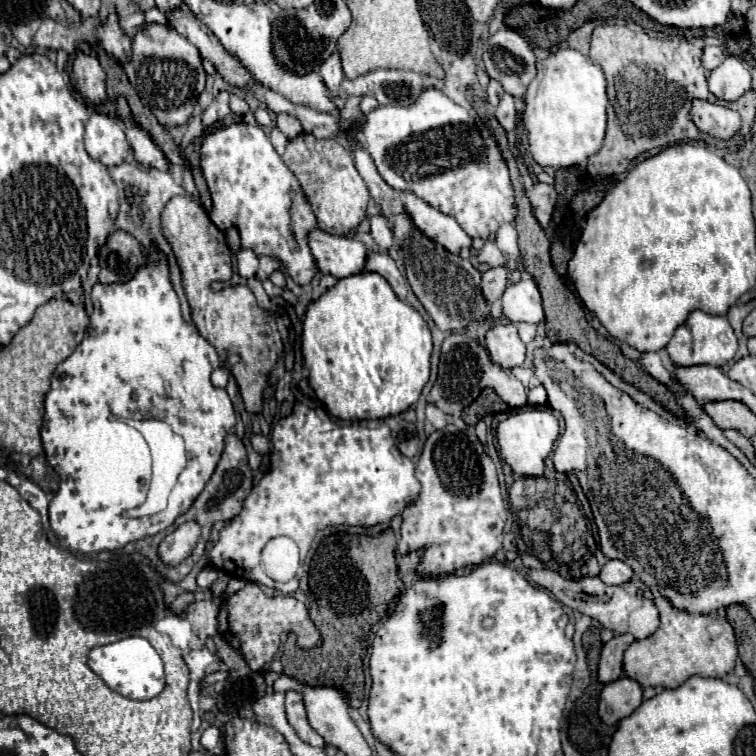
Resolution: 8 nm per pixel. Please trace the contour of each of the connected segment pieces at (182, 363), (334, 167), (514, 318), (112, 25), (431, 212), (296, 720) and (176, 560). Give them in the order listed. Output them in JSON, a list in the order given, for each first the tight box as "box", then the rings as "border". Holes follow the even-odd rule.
[{"box":[42,252,236,554],"border":[[[150,252],[148,264],[140,268],[130,282],[108,286],[96,284],[92,288],[92,302],[94,312],[90,314],[90,328],[84,340],[52,374],[52,386],[44,400],[46,412],[42,426],[42,444],[48,464],[60,476],[60,488],[50,502],[50,526],[62,548],[84,554],[116,550],[128,542],[164,532],[172,526],[174,520],[192,506],[204,484],[210,480],[220,460],[225,436],[236,424],[228,392],[214,388],[210,382],[212,370],[220,366],[218,354],[198,334],[198,330],[182,318],[180,302],[172,288],[164,256]],[[140,418],[166,420],[186,442],[188,466],[182,470],[178,484],[170,494],[168,508],[154,516],[132,516],[134,508],[146,500],[152,478],[152,456],[148,442],[134,426],[126,424],[126,420]],[[102,466],[110,466],[112,470],[112,492],[110,470]]]},{"box":[284,134,370,234],"border":[[[298,134],[288,142],[284,152],[286,166],[298,178],[314,214],[318,220],[318,228],[330,234],[348,234],[354,230],[366,216],[366,206],[370,200],[370,192],[360,178],[354,156],[336,140],[316,140],[312,134]]]},{"box":[502,263,544,324],"border":[[[518,263],[518,269],[521,273],[520,282],[516,282],[516,284],[512,284],[504,290],[504,294],[502,294],[502,312],[514,324],[518,324],[518,322],[540,324],[540,322],[544,322],[542,294],[538,290],[534,278],[521,263]]]},{"box":[98,16,130,62],"border":[[[110,16],[100,28],[98,28],[98,38],[102,48],[114,56],[118,62],[126,62],[130,58],[130,38],[124,36],[118,24],[118,16]]]},{"box":[404,192,472,252],"border":[[[404,192],[404,212],[408,212],[410,220],[420,232],[424,232],[424,236],[444,246],[448,252],[458,252],[472,242],[472,238],[460,228],[460,224],[452,216],[446,216],[440,210],[432,208],[414,192]]]},{"box":[286,690,326,746],"border":[[[292,690],[286,692],[286,712],[288,712],[290,724],[294,726],[296,734],[304,742],[308,742],[312,746],[326,746],[326,740],[308,722],[308,714],[306,714],[306,708],[304,708],[304,698],[300,696],[300,692],[292,692]]]},{"box":[158,522,200,566],"border":[[[184,522],[162,540],[158,548],[162,562],[168,566],[180,564],[192,552],[198,538],[200,538],[200,526],[196,522]]]}]

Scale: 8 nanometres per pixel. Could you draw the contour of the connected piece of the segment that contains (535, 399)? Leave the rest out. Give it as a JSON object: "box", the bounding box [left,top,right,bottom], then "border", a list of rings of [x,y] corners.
{"box":[527,386,547,405],"border":[[[538,386],[529,391],[527,403],[529,405],[545,405],[547,403],[547,393],[543,386]]]}

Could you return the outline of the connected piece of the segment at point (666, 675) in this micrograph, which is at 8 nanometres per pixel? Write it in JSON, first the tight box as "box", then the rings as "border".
{"box":[624,596,738,688],"border":[[[656,596],[654,604],[660,610],[658,630],[644,640],[632,642],[624,652],[624,672],[630,678],[634,678],[640,686],[678,688],[690,676],[724,678],[734,670],[738,648],[734,628],[726,618],[722,618],[722,628],[716,628],[714,624],[718,622],[718,618],[710,614],[692,614],[678,610],[664,596]]]}

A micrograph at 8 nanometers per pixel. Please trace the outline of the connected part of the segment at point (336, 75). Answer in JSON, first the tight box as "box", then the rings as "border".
{"box":[320,52,344,96],"border":[[[334,52],[322,66],[320,66],[320,76],[324,80],[324,84],[328,86],[328,90],[334,94],[334,96],[340,96],[340,84],[344,80],[344,72],[342,72],[342,66],[340,66],[340,56],[338,52]]]}

